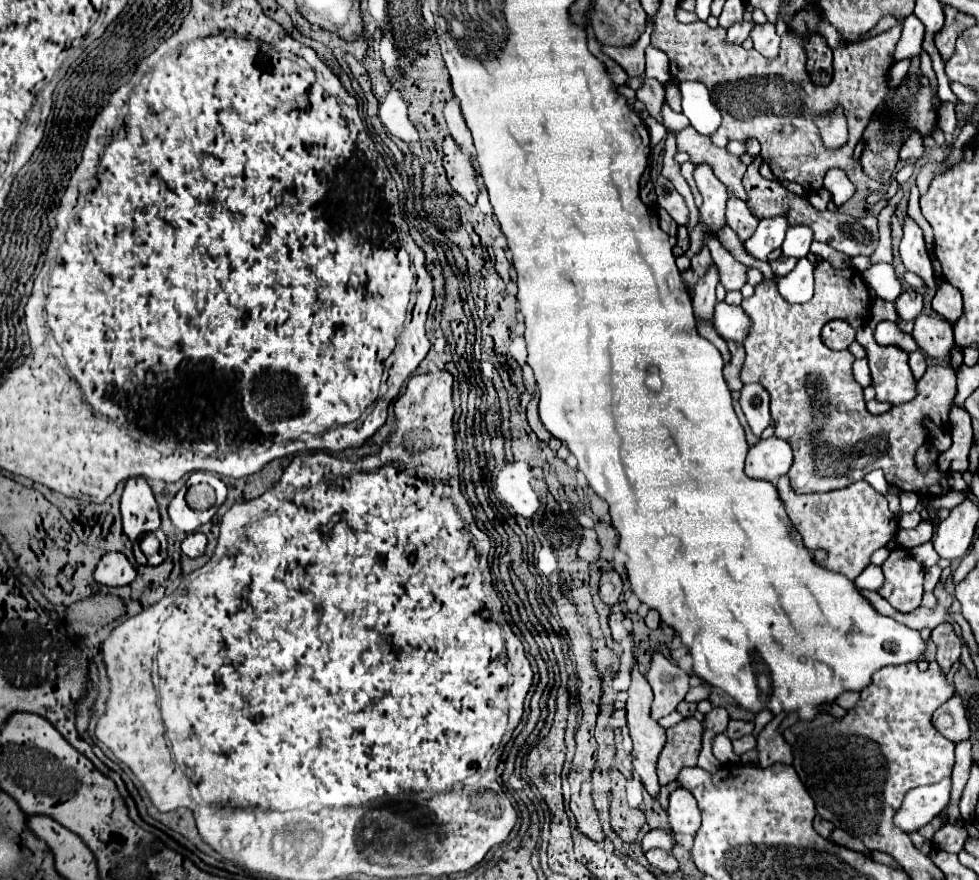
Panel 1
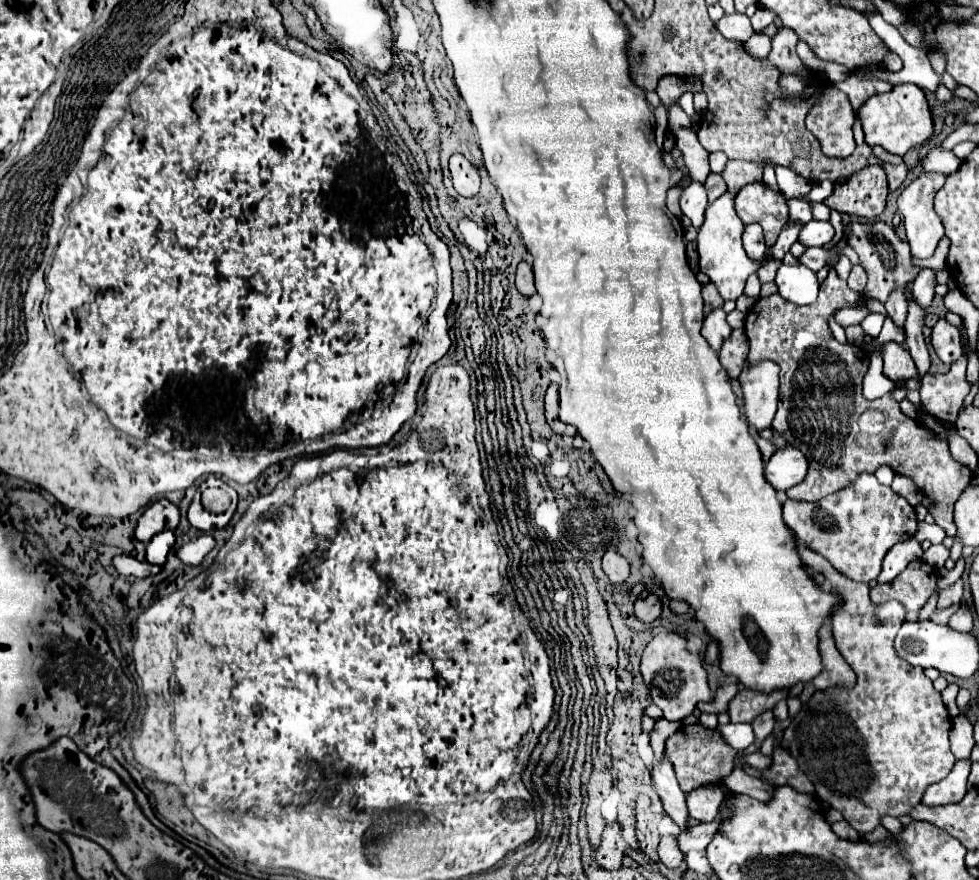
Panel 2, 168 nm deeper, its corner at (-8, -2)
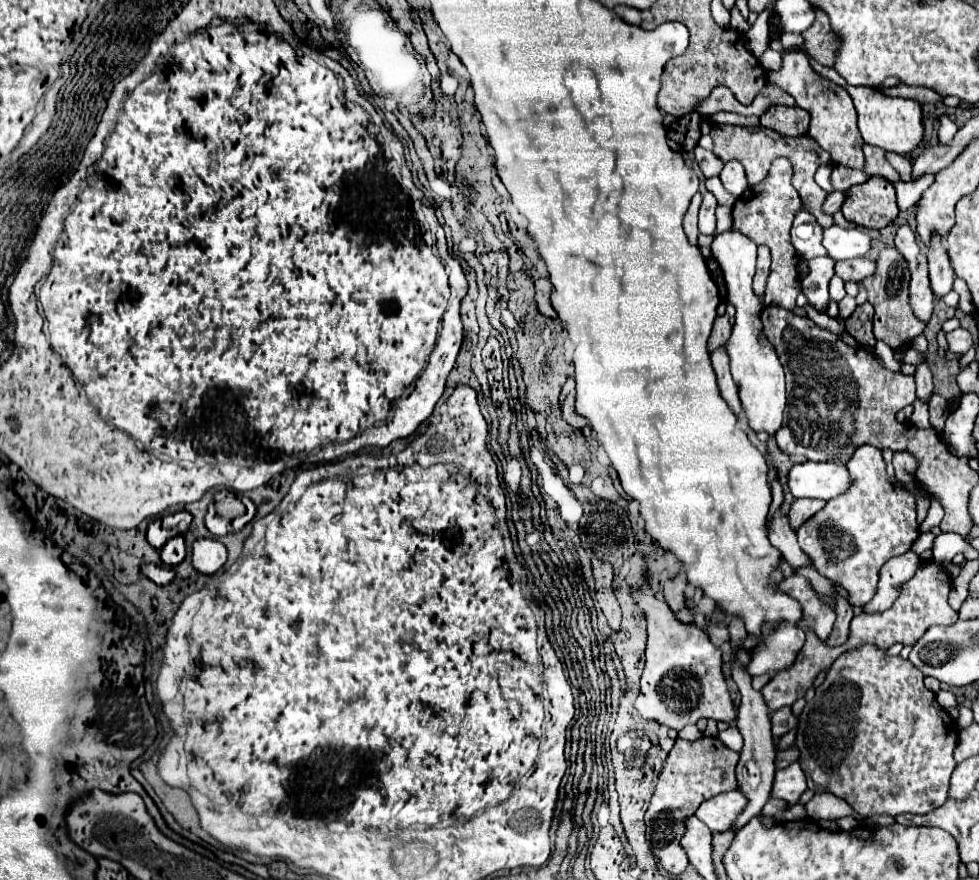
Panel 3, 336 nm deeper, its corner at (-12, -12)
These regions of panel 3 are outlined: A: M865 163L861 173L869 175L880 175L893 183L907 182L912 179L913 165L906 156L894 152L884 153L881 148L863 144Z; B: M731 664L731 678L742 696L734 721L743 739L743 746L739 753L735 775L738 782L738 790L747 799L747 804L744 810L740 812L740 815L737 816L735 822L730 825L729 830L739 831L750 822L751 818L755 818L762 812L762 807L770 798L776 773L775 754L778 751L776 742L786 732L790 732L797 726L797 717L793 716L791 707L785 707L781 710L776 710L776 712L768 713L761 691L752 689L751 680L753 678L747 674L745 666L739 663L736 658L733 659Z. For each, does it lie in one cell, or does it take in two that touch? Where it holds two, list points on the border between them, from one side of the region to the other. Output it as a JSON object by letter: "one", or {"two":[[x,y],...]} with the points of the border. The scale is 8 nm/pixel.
{"A":{"two":[[885,153],[885,159],[897,171],[901,180]]},"B":{"two":[[769,713],[770,733],[776,741]]}}

